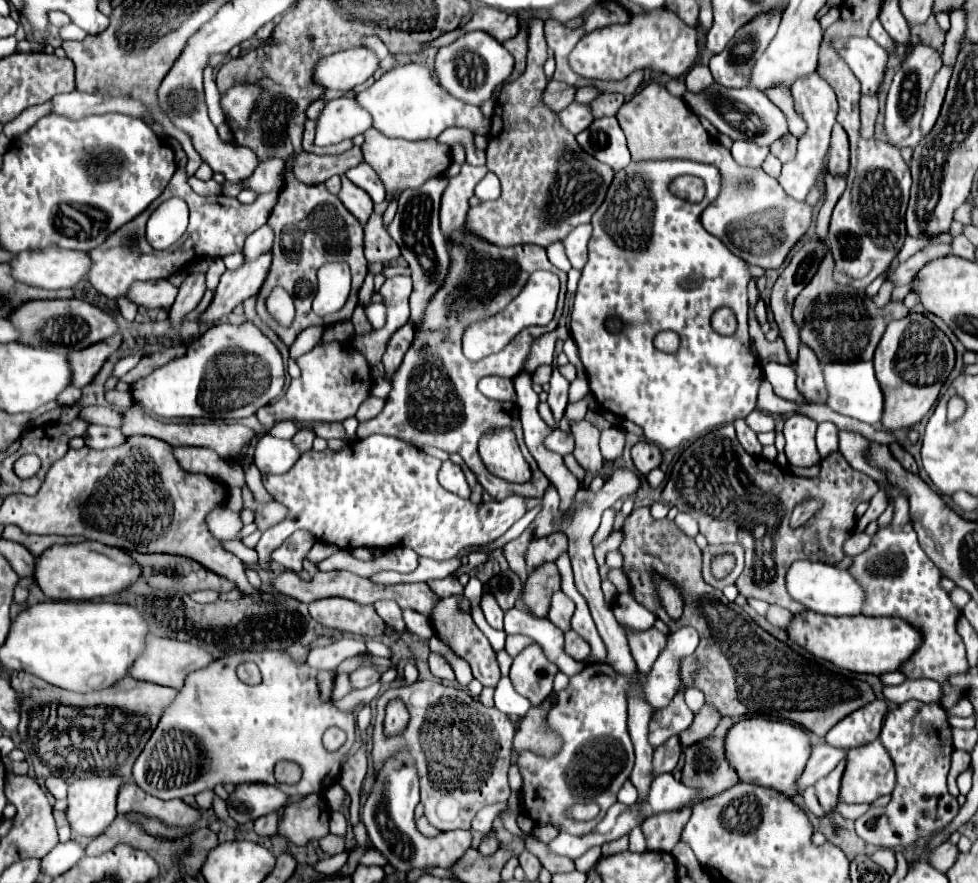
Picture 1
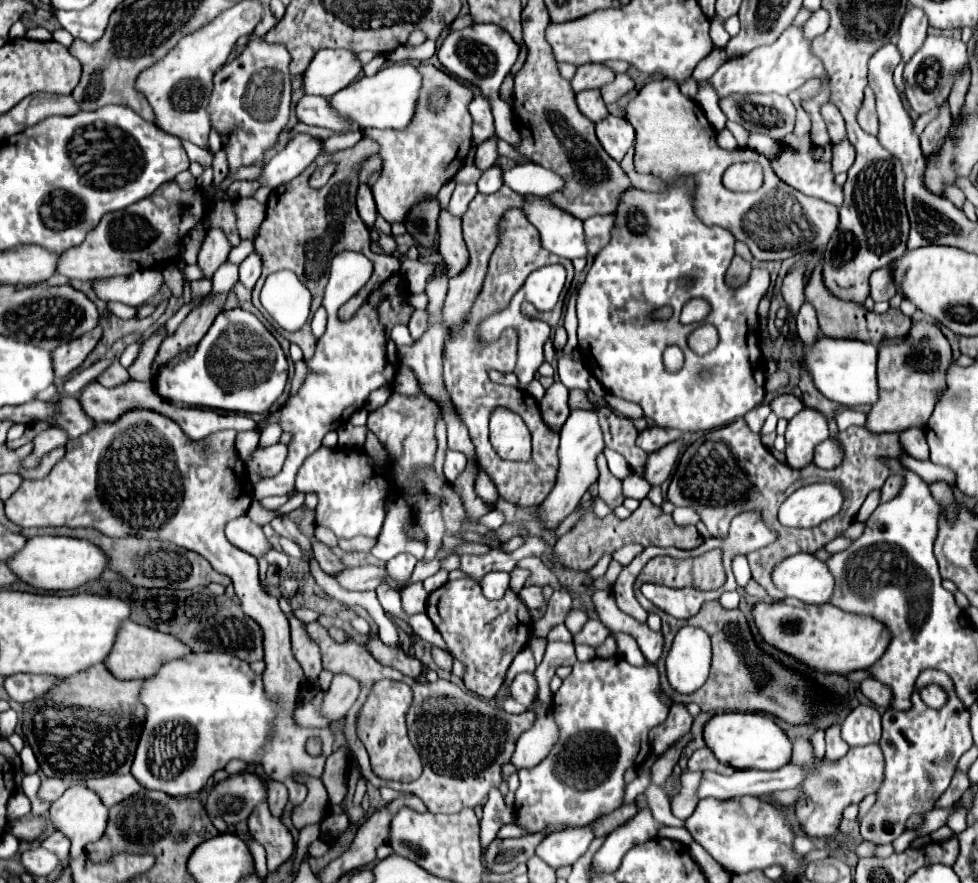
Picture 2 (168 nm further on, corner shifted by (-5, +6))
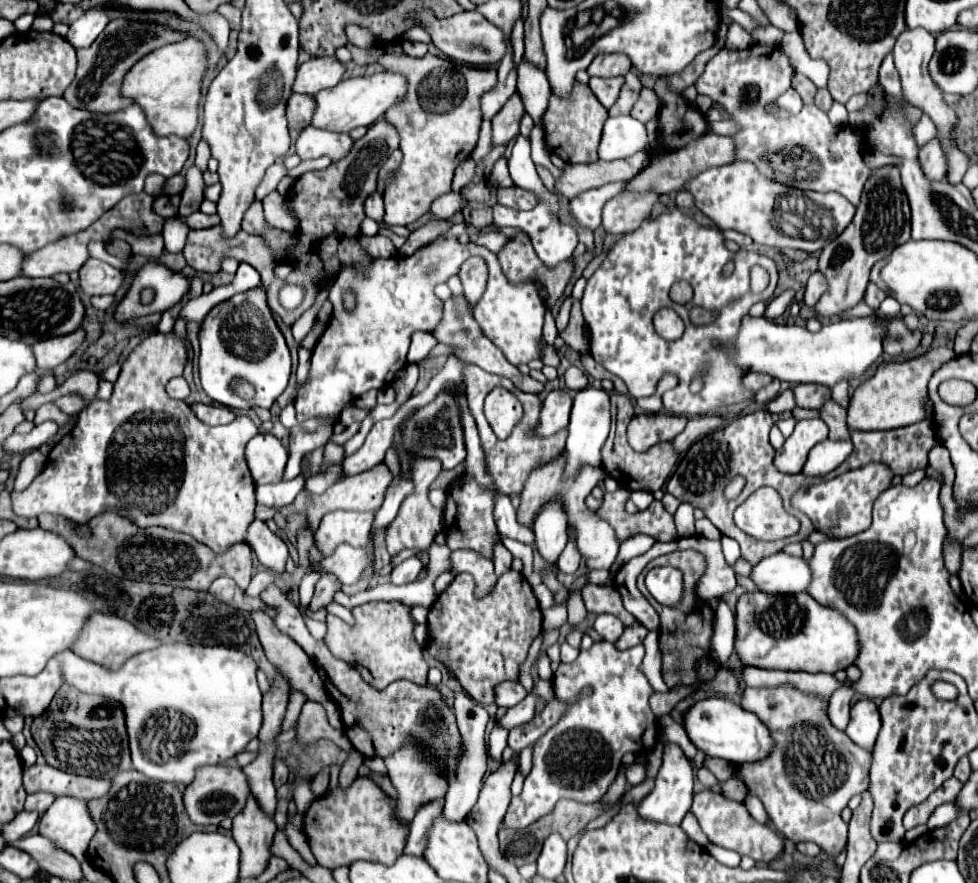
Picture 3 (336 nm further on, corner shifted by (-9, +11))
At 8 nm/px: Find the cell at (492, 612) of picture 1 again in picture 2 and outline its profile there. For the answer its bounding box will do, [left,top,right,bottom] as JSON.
[480,572,508,600]

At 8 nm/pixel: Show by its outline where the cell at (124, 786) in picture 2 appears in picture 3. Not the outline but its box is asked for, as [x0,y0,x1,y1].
[24,763,110,801]

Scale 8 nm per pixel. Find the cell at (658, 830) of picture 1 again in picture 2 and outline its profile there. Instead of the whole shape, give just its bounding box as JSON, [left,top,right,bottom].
[672,772,700,820]

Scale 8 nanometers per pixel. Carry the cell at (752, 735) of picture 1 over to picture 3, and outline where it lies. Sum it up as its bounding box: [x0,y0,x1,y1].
[682,697,772,763]

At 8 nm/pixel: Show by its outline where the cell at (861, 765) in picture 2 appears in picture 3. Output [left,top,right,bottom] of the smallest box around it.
[740,685,872,857]

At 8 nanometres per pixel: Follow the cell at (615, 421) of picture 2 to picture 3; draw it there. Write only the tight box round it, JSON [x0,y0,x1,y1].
[602,391,679,491]

